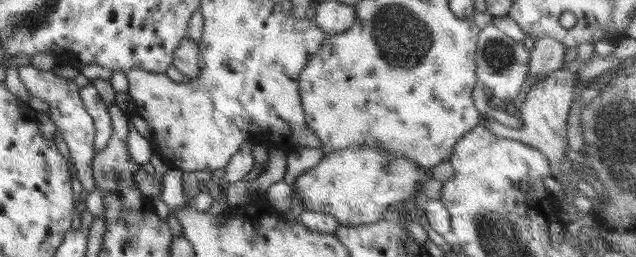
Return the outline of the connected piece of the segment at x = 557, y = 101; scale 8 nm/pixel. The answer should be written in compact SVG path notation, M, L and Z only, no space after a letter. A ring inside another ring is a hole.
M597 54L588 61L588 63L580 63L580 61L570 61L569 63L564 62L563 68L556 72L554 76L542 78L539 82L536 82L527 92L521 105L521 118L523 122L523 127L520 129L506 129L497 127L494 125L492 120L487 120L482 118L482 125L488 128L488 131L492 130L492 134L497 138L507 138L512 140L526 142L531 145L534 149L541 151L551 163L551 173L553 177L558 177L558 175L553 175L553 173L560 173L560 163L562 163L562 157L566 155L565 149L567 145L567 120L568 111L570 106L573 105L572 98L574 97L574 91L583 90L589 85L590 79L592 77L597 77L600 73L606 73L606 63L604 59L601 59Z

